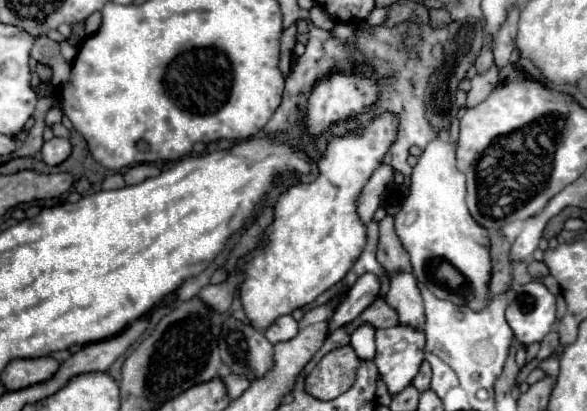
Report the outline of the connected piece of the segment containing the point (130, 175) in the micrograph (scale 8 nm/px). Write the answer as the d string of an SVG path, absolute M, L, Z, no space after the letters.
M143 163L143 165L135 165L135 167L127 169L123 177L125 177L125 185L137 185L137 183L149 179L149 177L155 177L157 173L161 173L159 167L155 167L155 165L145 165L145 163Z

